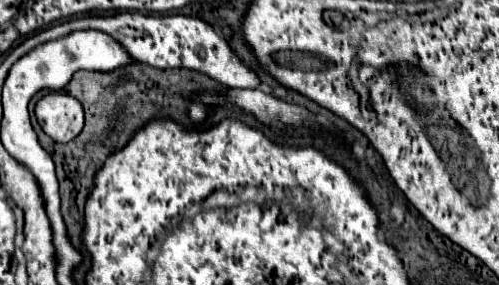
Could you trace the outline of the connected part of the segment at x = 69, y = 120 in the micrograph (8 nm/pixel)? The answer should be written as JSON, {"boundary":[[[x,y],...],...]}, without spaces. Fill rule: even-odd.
{"boundary":[[[49,93],[35,105],[41,129],[57,143],[73,141],[83,129],[83,107],[67,93]]]}

